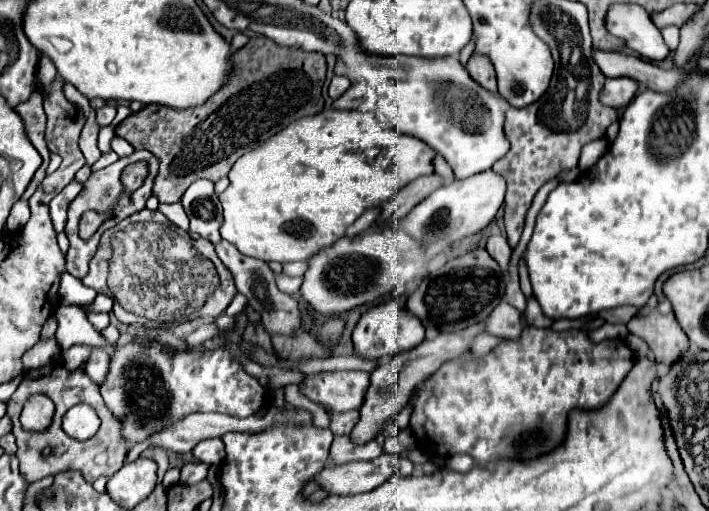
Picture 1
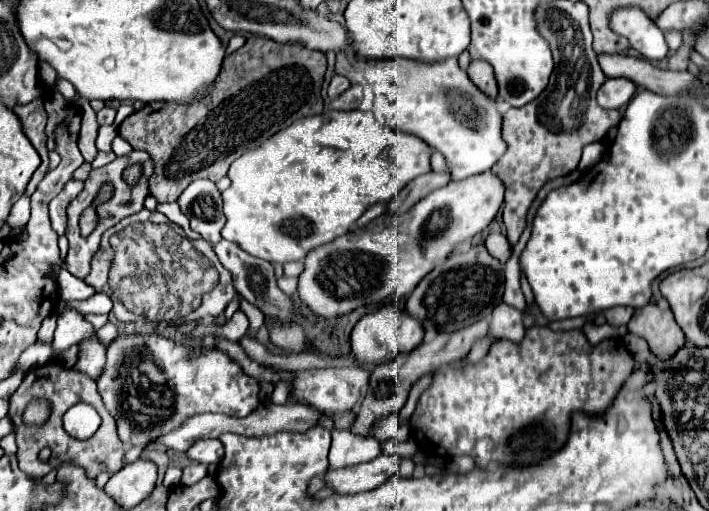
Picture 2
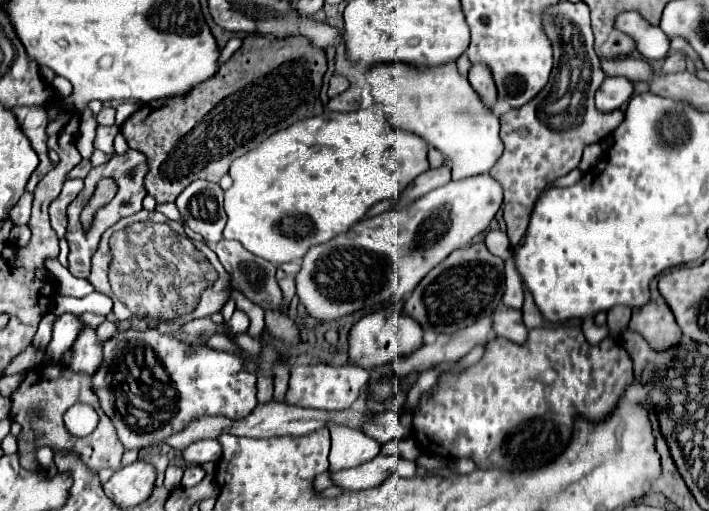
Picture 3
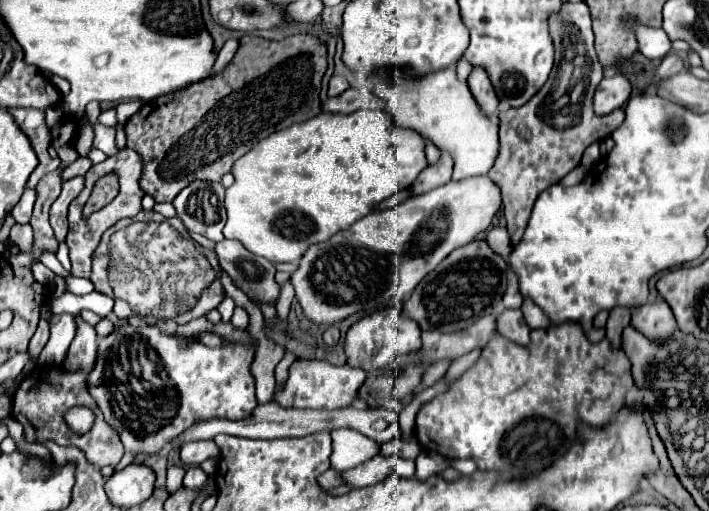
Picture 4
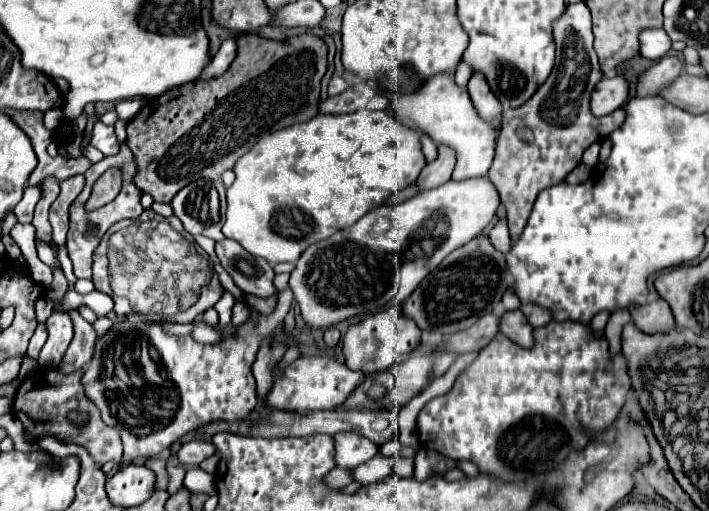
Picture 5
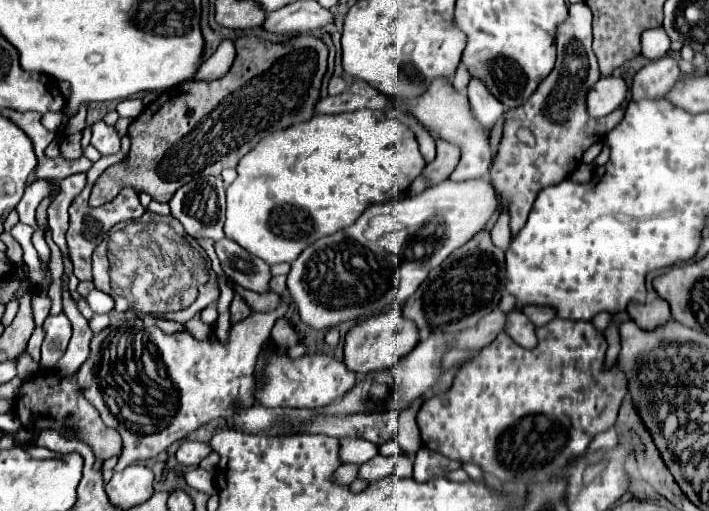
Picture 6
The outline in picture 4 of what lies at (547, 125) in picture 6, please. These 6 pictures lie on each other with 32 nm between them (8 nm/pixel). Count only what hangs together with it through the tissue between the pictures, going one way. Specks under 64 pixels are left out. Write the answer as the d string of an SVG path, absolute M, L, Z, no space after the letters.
M564 2L560 12L554 12L548 18L548 32L556 52L550 78L530 102L500 114L502 148L488 172L488 176L502 188L504 218L512 244L520 242L538 194L574 170L590 144L604 140L624 122L624 110L596 116L592 108L592 98L604 72L594 52L588 6L584 2Z

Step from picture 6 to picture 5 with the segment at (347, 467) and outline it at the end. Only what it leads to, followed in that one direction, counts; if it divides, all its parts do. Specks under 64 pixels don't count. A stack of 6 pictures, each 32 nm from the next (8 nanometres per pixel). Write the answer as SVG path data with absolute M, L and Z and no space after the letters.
M335 467L324 478L330 488L340 489L352 482L352 470Z

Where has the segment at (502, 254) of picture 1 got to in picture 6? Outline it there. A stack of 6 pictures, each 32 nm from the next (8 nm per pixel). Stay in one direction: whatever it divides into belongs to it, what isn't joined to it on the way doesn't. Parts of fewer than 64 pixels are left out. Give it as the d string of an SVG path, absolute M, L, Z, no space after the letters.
M504 208L504 214L500 214L494 228L490 230L490 236L492 236L494 246L500 246L502 250L506 250L508 244L512 242L512 234L510 234L510 226L508 226L508 210L506 208Z

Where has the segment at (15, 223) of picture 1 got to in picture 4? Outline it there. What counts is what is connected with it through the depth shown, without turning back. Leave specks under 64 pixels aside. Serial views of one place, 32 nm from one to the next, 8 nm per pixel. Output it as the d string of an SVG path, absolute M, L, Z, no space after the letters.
M26 190L20 198L20 202L12 208L12 218L18 222L18 224L26 224L30 222L30 216L32 216L32 208L34 208L34 200L36 200L36 192L34 190Z

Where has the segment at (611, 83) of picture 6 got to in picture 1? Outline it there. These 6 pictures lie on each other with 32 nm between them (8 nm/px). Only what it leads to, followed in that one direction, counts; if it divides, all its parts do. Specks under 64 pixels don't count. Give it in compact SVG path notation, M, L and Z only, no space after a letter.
M612 78L606 80L606 86L600 94L602 104L608 104L612 108L624 108L630 104L630 100L636 96L638 84L632 78Z

